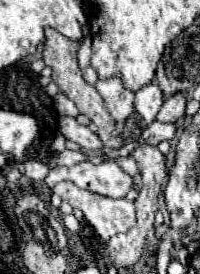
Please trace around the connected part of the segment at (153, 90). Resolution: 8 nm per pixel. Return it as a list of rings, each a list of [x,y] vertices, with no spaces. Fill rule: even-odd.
[[[152,81],[150,85],[146,85],[140,91],[136,91],[134,113],[136,113],[140,129],[148,127],[156,119],[162,103],[164,103],[164,93],[160,91],[160,87],[158,87],[156,81]]]

